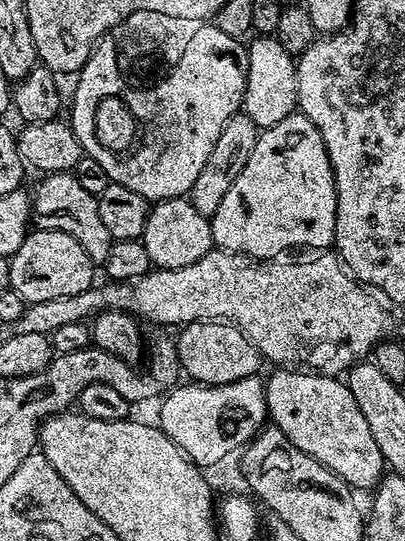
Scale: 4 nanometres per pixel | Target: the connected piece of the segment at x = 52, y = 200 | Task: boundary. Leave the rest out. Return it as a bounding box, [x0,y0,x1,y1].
[32,172,115,266]

